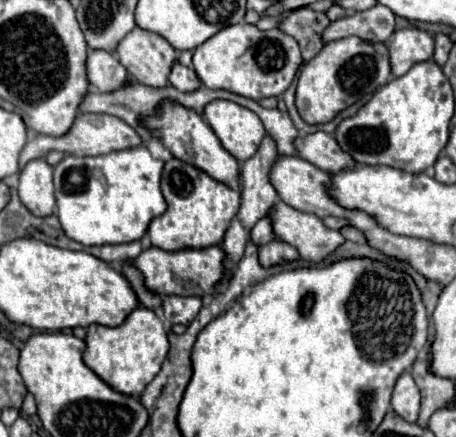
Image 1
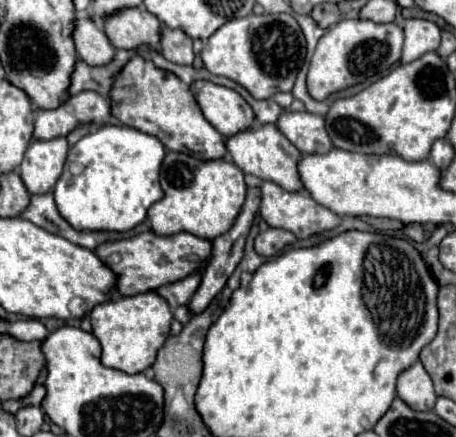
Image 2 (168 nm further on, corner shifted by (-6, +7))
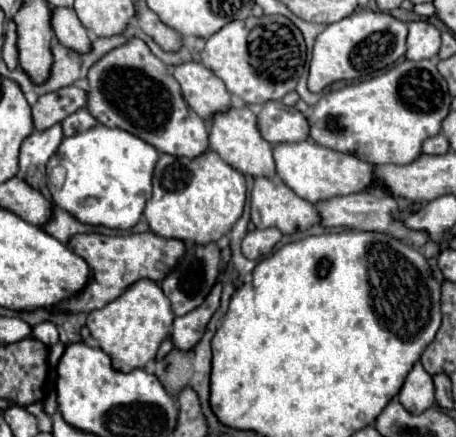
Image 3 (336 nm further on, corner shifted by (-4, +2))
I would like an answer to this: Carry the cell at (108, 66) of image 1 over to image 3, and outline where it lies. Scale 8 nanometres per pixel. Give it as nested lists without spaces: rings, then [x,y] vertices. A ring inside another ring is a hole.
[[[54,8],[52,10],[52,28],[60,44],[76,50],[78,54],[86,54],[92,50],[92,40],[88,30],[84,30],[82,22],[76,18],[76,12],[70,8]]]

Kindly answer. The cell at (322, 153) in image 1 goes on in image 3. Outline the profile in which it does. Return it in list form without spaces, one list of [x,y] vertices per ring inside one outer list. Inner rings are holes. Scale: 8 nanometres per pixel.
[[[266,102],[262,112],[258,114],[258,126],[260,126],[260,132],[262,136],[272,142],[272,144],[292,144],[292,142],[302,142],[310,136],[310,126],[308,126],[308,120],[302,112],[298,110],[288,110],[292,106],[284,106],[282,102]]]

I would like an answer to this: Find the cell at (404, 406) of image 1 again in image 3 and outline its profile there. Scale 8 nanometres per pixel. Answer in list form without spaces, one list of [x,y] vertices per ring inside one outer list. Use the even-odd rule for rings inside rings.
[[[416,362],[406,376],[406,382],[398,392],[398,400],[410,414],[422,414],[434,406],[434,382],[420,362]]]

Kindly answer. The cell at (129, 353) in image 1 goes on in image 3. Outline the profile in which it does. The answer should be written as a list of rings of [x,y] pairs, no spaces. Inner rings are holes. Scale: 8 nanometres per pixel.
[[[140,280],[132,284],[118,300],[100,310],[92,310],[88,314],[86,326],[100,348],[112,358],[112,368],[128,374],[130,370],[144,368],[150,360],[156,358],[160,342],[172,330],[172,320],[174,314],[170,310],[170,302],[160,286],[150,280]]]

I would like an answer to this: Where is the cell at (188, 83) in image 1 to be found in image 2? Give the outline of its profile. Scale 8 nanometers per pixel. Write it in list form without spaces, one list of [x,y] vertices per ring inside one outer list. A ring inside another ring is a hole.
[[[162,25],[160,27],[160,51],[166,59],[180,65],[192,65],[194,61],[192,39],[182,29],[170,29]]]

